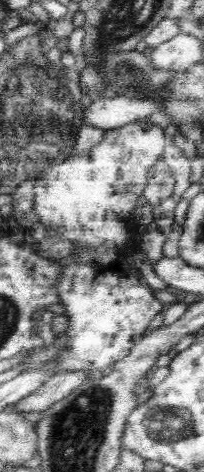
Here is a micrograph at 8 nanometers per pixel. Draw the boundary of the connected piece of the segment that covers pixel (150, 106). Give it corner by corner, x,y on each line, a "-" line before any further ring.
113,97
113,99
97,99
83,111
82,123
106,130
123,127
133,120
145,120
160,108
154,101
138,98

